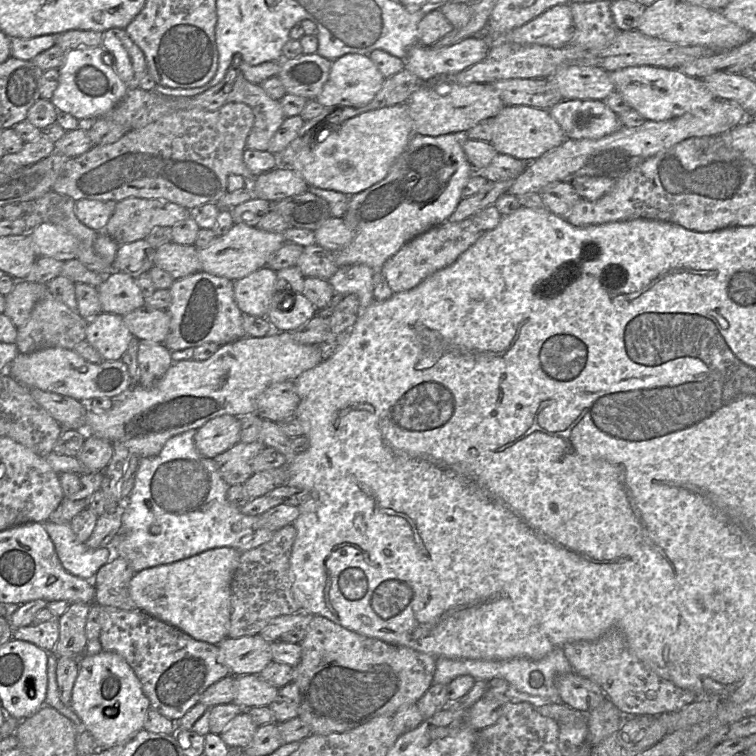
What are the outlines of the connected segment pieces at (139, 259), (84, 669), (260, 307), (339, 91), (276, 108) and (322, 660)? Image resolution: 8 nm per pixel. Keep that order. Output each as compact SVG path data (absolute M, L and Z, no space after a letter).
M146 239L119 245L113 270L136 279L154 266L154 249Z
M84 653L78 659L78 675L72 690L71 707L93 735L97 747L106 749L123 744L144 729L150 701L132 667L117 653Z
M264 266L234 281L234 298L243 314L266 317L272 299L277 293L276 271Z
M345 54L332 61L328 80L315 100L324 107L361 107L372 101L385 79L369 56Z
M239 70L227 103L244 103L254 114L254 125L246 140L246 149L267 151L270 140L286 118L281 104L272 99L261 85L247 81Z
M308 615L305 630L306 636L300 642L301 661L295 667L293 682L300 693L298 717L308 725L311 734L342 733L379 716L392 717L403 706L417 703L433 684L436 658L429 654L360 635L322 616Z

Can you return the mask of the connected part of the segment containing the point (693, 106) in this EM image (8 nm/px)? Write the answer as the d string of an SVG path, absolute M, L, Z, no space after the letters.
M632 66L610 73L615 91L631 109L636 110L648 121L665 121L678 118L708 105L715 99L700 78L689 76L679 69L655 66Z

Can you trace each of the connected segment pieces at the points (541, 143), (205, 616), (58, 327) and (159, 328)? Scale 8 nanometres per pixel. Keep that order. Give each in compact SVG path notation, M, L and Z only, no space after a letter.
M524 105L504 106L494 117L490 143L499 154L506 154L530 163L546 152L560 146L566 135L546 109Z
M232 547L206 550L189 558L141 570L130 581L130 596L137 608L196 640L219 644L228 637L231 582L241 552Z
M47 291L47 295L35 304L27 322L17 328L15 344L19 353L31 353L52 347L73 349L78 343L86 340L88 322L89 320Z
M144 305L123 316L125 324L139 341L164 344L170 330L167 310Z

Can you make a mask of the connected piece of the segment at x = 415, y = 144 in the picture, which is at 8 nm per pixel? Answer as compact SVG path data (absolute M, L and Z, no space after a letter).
M463 132L440 136L413 134L406 149L393 163L383 180L350 196L346 213L342 218L352 230L353 239L347 246L332 252L339 268L364 264L376 272L373 301L385 301L394 294L382 275L382 267L386 260L410 240L447 221L463 198L462 191L466 183L476 173L463 150L463 142L466 139L467 135Z

